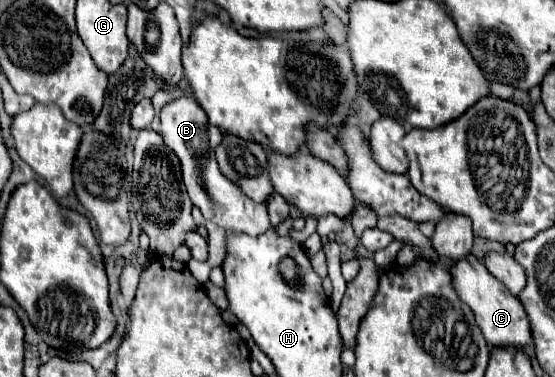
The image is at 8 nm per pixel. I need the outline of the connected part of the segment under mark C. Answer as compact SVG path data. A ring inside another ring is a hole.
M468 255L466 259L460 259L460 261L452 261L452 265L448 267L448 273L450 277L454 277L452 285L458 297L472 309L474 319L478 327L482 329L488 345L496 345L496 347L518 345L522 349L532 345L532 335L530 335L530 325L528 325L530 321L518 297L506 291L506 287L502 287L502 283L498 283L498 279L494 279L474 255Z

